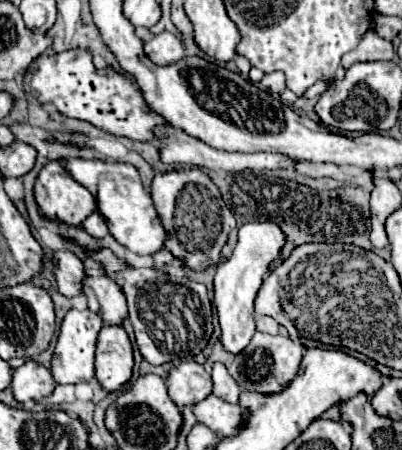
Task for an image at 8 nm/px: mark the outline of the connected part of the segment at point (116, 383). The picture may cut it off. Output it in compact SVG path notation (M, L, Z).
M104 325L98 335L96 379L104 391L120 391L132 379L132 343L122 327Z

